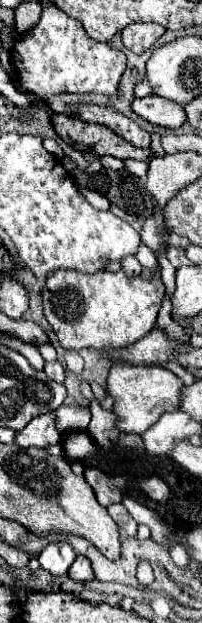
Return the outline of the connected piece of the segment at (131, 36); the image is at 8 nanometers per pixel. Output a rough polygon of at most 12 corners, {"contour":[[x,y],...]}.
{"contour":[[130,24],[122,42],[136,54],[166,30],[158,24]]}

